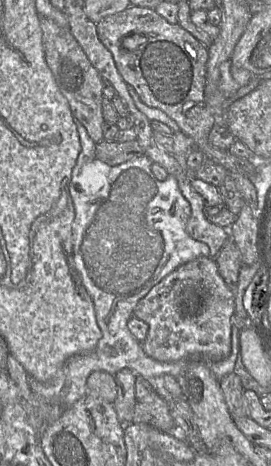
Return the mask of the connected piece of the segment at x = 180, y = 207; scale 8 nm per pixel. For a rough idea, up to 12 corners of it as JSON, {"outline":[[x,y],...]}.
{"outline":[[74,121],[73,259],[102,336],[38,402],[72,406],[94,371],[177,377],[127,322],[209,246],[147,155],[116,166]]}

